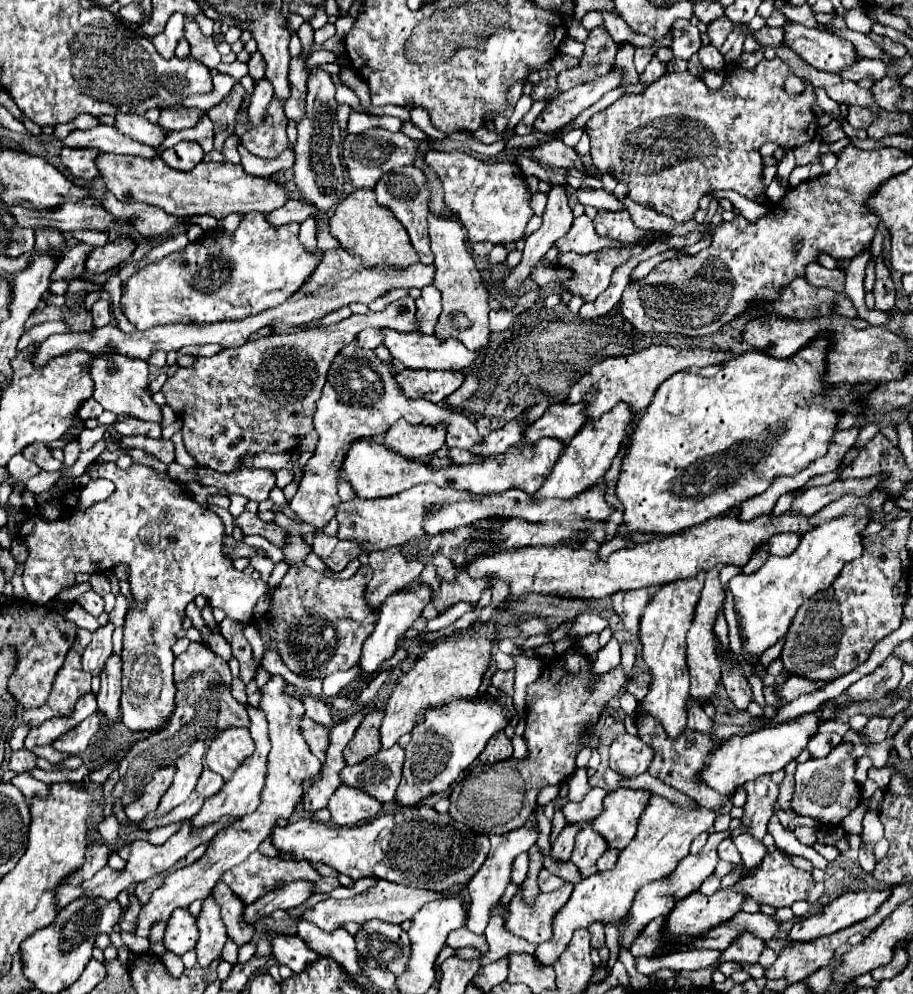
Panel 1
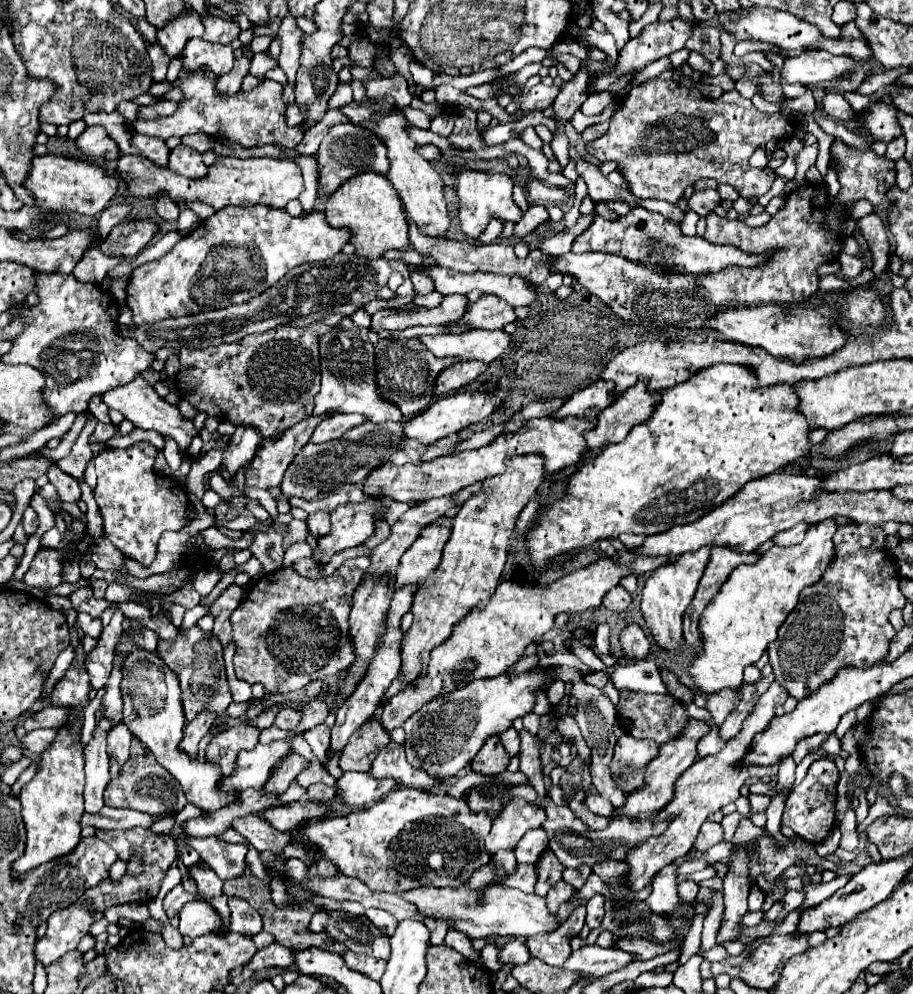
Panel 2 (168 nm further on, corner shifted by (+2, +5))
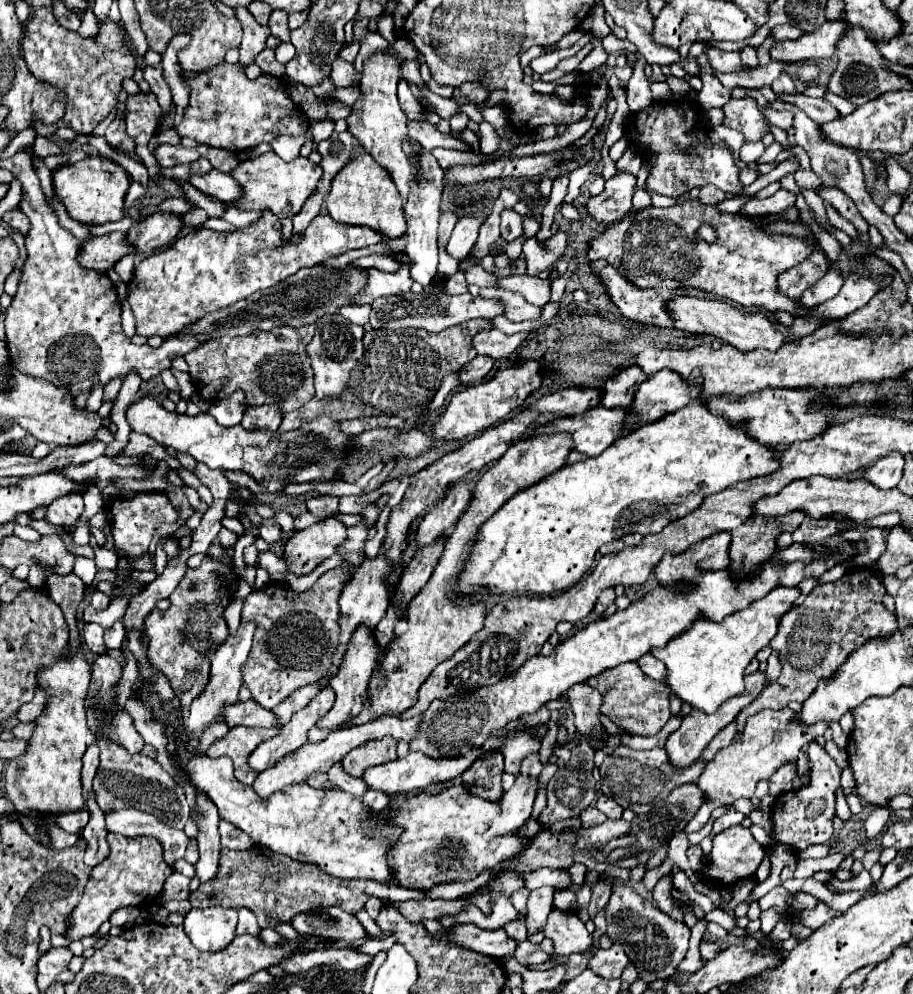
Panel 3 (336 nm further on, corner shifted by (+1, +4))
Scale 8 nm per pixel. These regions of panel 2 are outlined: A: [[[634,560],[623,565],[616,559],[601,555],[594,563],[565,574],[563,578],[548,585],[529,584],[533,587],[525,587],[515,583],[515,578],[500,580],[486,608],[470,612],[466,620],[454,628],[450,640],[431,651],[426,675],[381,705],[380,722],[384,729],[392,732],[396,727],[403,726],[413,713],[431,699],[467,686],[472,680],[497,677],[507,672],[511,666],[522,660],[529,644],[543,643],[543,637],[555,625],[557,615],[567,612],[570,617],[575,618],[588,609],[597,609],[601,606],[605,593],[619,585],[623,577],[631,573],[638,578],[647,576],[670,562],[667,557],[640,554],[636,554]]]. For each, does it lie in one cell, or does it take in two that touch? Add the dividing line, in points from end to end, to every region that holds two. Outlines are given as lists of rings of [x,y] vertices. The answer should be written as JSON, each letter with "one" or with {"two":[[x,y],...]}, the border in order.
{"A":"one"}

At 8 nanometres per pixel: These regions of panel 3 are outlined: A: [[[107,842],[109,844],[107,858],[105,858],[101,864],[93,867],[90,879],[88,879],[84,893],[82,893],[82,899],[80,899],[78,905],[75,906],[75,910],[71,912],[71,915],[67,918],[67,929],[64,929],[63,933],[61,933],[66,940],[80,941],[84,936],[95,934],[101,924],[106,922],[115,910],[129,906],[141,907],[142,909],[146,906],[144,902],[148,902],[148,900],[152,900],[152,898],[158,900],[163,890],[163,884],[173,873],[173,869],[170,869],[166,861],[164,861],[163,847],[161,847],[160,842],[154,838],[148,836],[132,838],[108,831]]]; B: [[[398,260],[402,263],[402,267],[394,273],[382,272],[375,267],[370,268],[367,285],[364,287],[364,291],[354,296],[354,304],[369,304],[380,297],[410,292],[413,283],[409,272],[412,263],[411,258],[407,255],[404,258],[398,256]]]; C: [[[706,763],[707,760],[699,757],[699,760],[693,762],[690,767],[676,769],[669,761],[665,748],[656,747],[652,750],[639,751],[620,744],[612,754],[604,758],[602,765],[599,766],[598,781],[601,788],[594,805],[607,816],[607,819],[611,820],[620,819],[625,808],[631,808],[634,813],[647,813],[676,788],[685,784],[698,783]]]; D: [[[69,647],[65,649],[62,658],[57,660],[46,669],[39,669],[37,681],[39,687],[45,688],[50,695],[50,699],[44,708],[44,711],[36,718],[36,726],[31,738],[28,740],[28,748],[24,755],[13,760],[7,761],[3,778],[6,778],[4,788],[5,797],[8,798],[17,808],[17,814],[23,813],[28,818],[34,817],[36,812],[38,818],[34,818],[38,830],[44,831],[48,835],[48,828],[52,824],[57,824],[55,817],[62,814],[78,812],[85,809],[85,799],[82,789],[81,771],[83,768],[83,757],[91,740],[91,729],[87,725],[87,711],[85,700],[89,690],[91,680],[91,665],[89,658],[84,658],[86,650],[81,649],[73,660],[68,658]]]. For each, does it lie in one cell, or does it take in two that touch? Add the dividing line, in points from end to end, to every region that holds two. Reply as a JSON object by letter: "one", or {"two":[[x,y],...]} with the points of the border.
{"A":"one","B":"one","C":{"two":[[599,794],[604,793],[611,797],[622,809]]},"D":"one"}

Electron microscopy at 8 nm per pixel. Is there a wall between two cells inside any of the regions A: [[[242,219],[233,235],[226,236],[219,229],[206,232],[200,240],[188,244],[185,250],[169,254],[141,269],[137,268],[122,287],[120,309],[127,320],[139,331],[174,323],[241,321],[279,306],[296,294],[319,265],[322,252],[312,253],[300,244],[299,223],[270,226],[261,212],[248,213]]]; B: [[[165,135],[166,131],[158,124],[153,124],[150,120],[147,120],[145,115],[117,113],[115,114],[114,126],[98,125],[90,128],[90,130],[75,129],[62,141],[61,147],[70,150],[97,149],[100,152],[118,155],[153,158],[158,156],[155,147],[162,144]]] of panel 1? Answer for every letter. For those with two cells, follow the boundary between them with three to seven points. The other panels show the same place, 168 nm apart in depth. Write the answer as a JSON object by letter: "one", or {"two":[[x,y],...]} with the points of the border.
{"A":"one","B":{"two":[[113,126],[132,139],[141,141],[154,148]]}}

